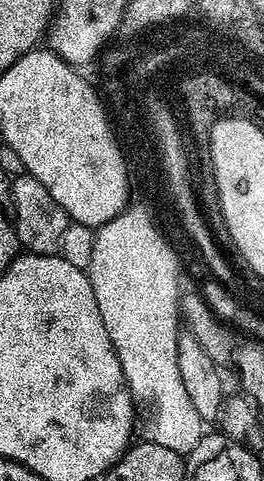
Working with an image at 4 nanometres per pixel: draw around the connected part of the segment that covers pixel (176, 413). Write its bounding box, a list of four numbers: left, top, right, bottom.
[85,202,205,458]

